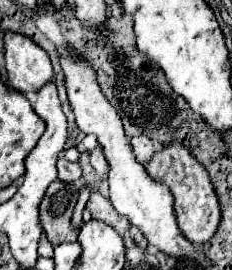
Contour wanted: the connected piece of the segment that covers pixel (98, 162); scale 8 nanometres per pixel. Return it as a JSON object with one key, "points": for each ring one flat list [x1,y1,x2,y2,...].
{"points":[[99,145,91,151,91,165,93,165,93,169,95,169,95,173,97,173,99,177,107,177,109,165,107,165,107,161,105,161,105,157,103,157]]}

